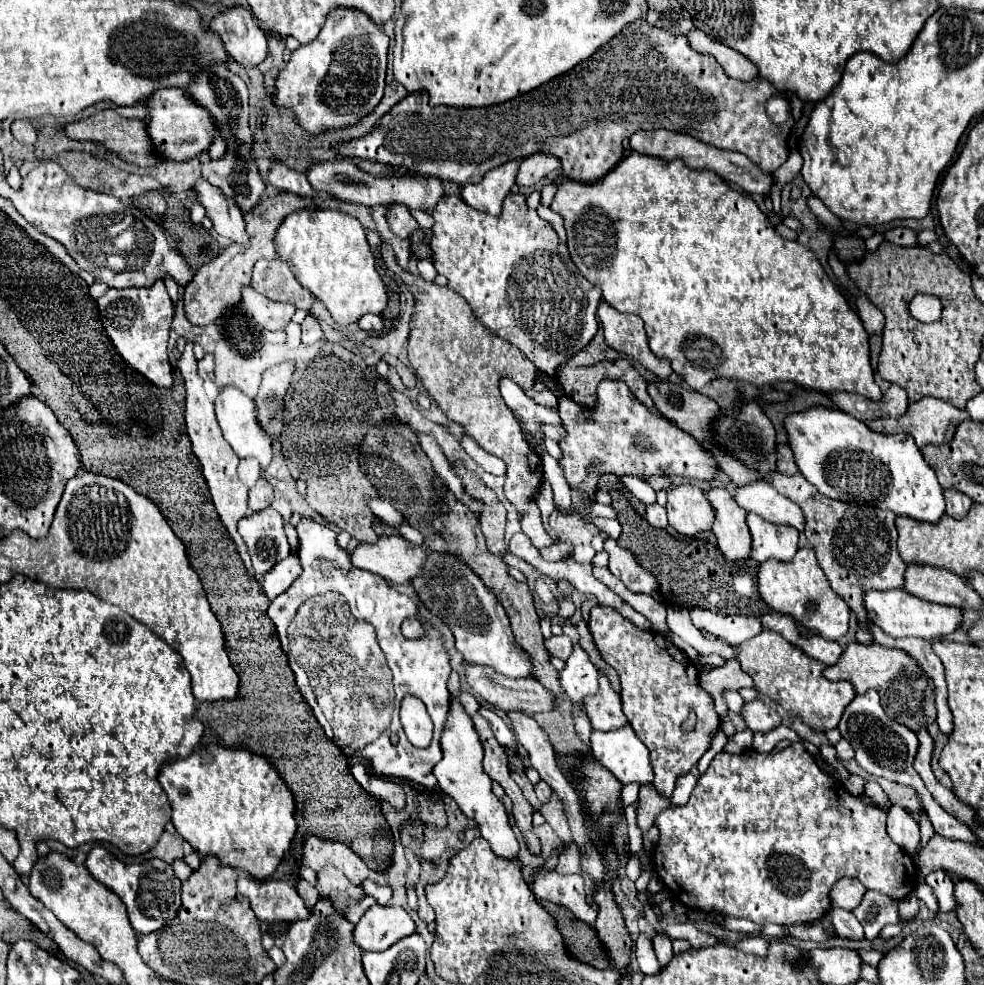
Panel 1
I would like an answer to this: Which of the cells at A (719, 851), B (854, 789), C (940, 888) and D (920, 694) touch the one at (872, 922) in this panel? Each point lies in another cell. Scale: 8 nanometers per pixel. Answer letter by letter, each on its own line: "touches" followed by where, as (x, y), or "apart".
A: touches (883, 894)
B: apart
C: apart
D: apart

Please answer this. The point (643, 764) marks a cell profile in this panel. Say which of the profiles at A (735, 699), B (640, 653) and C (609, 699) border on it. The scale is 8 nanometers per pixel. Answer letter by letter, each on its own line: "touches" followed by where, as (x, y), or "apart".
A: apart
B: touches (647, 747)
C: touches (608, 730)

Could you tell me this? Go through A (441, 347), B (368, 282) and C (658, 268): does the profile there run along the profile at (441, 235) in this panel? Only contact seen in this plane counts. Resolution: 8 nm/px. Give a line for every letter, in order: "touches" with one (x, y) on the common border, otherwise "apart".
A: touches (493, 330)
B: apart
C: touches (583, 274)

